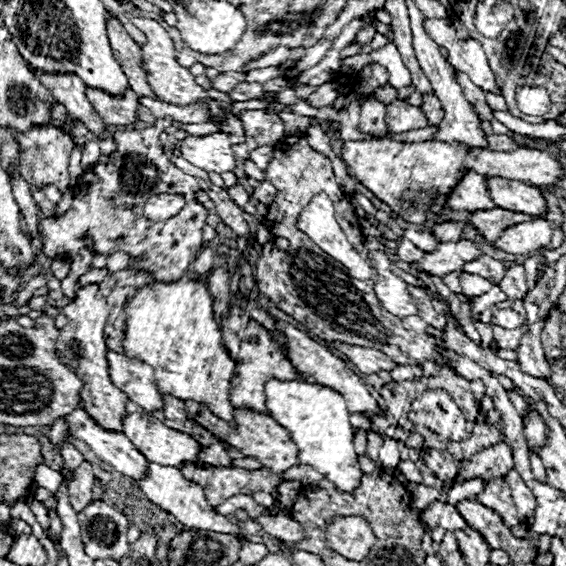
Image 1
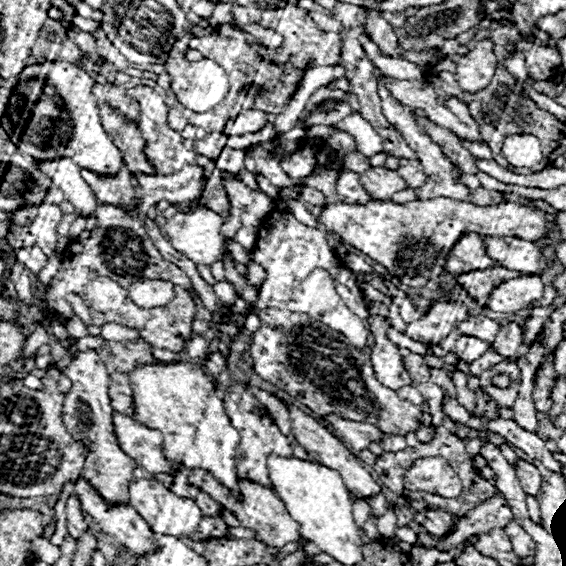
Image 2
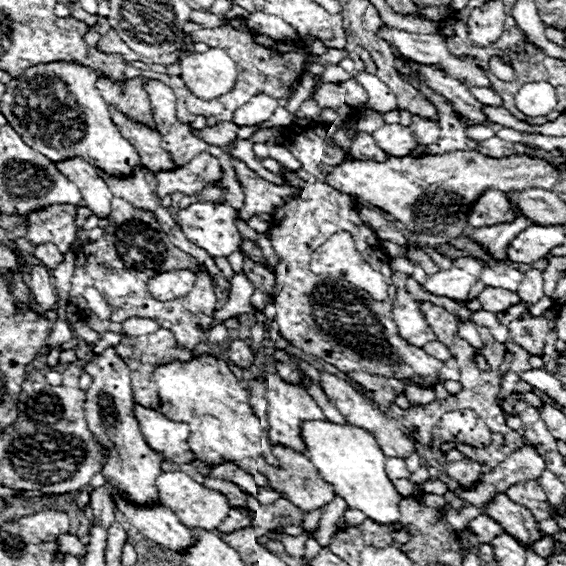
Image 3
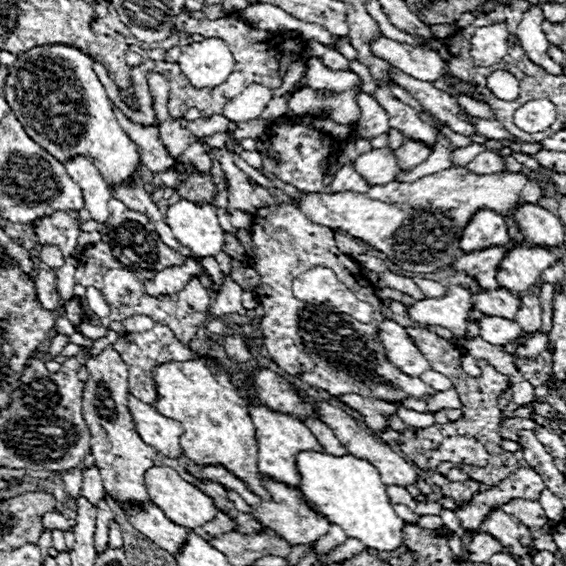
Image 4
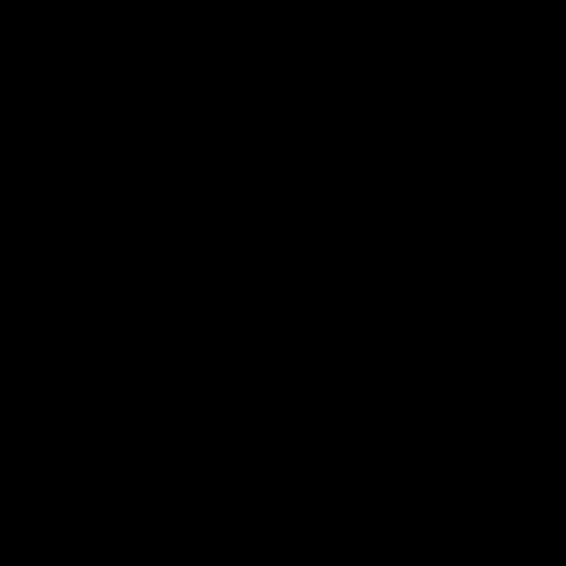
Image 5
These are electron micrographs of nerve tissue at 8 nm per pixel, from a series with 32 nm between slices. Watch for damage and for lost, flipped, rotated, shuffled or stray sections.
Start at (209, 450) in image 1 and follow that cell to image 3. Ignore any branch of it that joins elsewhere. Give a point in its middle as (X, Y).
(238, 519)

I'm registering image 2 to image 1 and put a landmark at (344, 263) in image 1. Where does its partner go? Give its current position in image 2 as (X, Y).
(345, 333)

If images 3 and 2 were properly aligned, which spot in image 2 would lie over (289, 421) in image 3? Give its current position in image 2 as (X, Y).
(260, 460)

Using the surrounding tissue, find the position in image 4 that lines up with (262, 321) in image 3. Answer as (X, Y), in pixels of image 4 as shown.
(253, 319)

